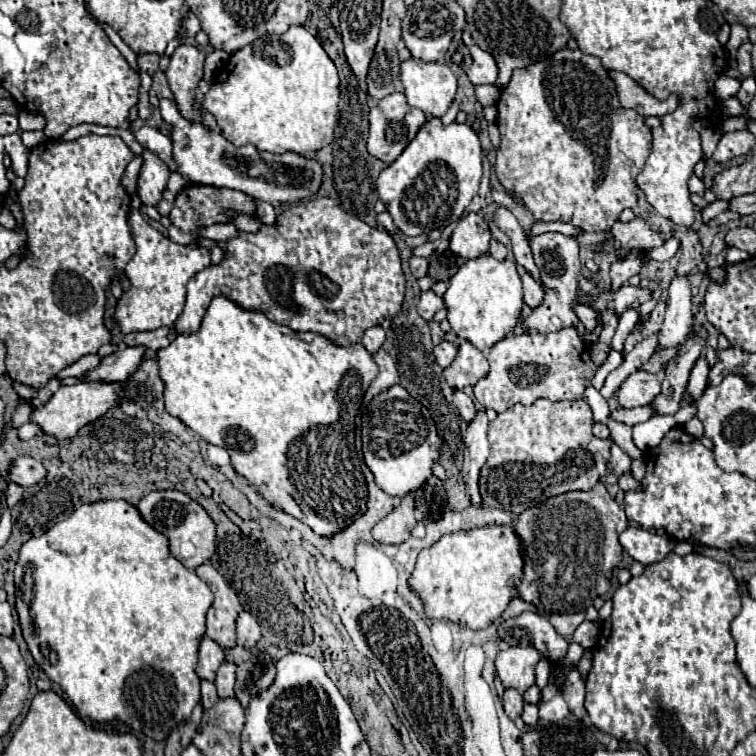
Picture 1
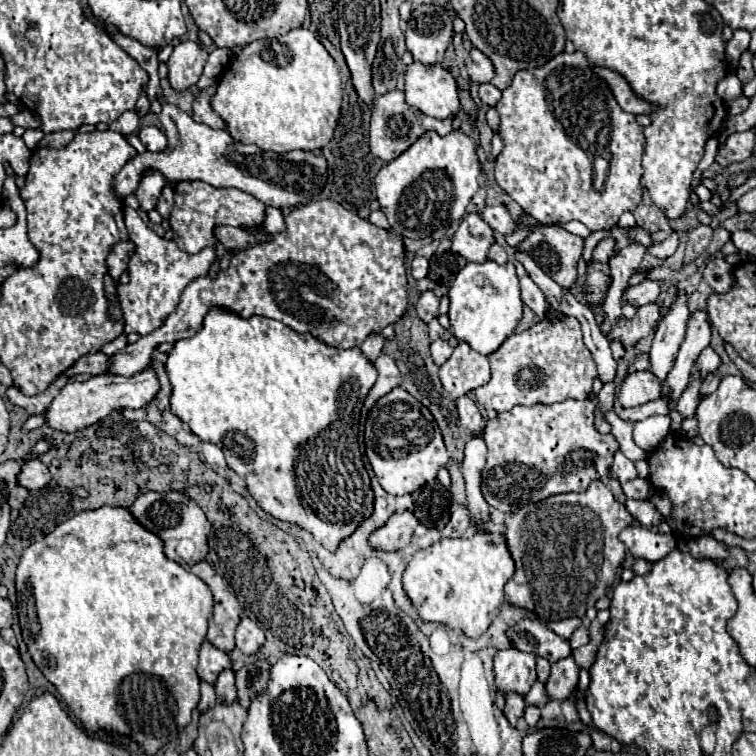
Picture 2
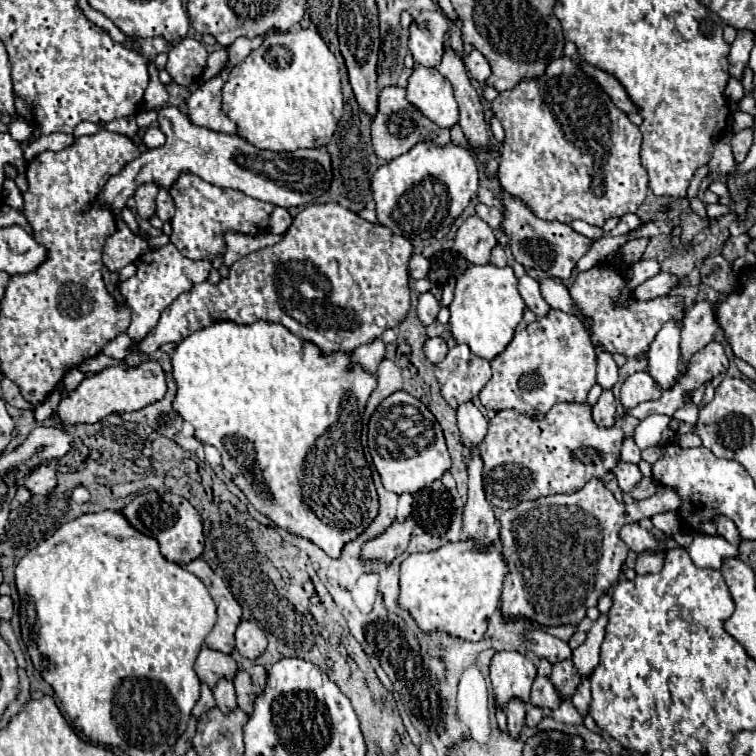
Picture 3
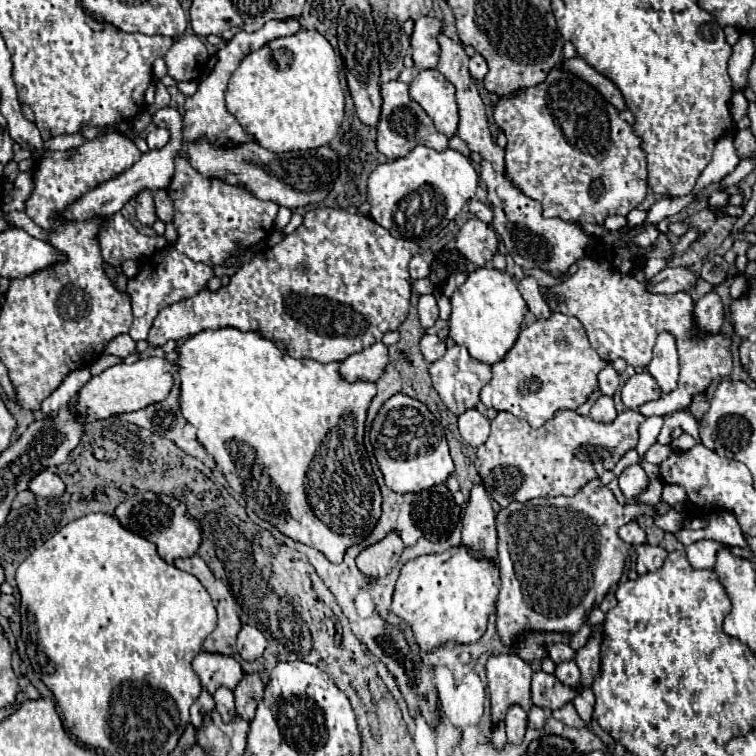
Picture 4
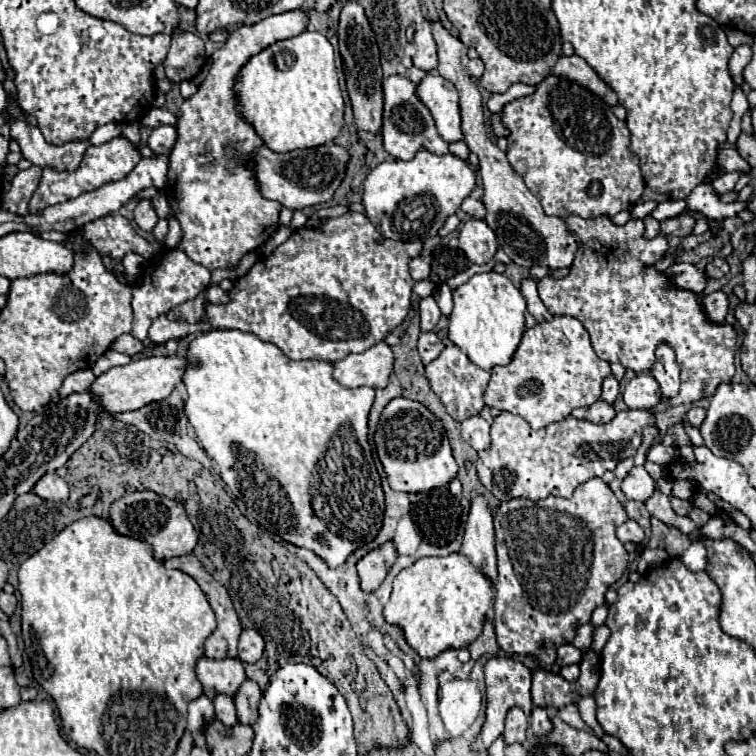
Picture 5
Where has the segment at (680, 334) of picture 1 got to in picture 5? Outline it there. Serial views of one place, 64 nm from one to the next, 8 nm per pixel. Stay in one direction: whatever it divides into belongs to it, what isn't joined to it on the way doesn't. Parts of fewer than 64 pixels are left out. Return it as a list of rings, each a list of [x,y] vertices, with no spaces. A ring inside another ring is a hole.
[[[660,344],[656,350],[656,364],[652,368],[652,376],[660,384],[664,398],[674,398],[680,390],[678,364],[674,358],[674,350],[668,344]]]

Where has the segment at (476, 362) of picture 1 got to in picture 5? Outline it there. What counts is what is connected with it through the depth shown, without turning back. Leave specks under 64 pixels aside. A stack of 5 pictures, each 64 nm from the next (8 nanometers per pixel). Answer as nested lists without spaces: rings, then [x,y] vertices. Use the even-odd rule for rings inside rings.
[[[446,346],[442,350],[442,354],[426,364],[426,380],[430,382],[432,392],[440,398],[440,402],[444,404],[446,412],[456,420],[462,422],[474,414],[480,414],[484,410],[484,390],[488,386],[490,380],[490,372],[478,368],[476,364],[472,364],[468,360],[468,356],[458,348],[458,346]]]

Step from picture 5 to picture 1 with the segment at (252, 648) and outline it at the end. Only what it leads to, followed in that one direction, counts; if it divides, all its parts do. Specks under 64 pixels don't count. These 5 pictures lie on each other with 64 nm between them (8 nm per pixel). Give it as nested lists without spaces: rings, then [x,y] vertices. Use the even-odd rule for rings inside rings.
[[[242,612],[236,620],[236,642],[238,642],[238,646],[252,650],[260,638],[262,638],[260,624],[248,612]]]

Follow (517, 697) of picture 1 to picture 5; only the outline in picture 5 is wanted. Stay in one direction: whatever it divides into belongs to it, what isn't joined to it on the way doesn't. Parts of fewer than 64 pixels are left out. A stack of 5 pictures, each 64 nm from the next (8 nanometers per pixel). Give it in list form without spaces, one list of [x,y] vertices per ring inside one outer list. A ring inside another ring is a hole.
[[[510,708],[506,716],[506,728],[504,728],[504,740],[506,744],[514,742],[524,742],[526,740],[526,730],[528,730],[528,716],[520,708]]]

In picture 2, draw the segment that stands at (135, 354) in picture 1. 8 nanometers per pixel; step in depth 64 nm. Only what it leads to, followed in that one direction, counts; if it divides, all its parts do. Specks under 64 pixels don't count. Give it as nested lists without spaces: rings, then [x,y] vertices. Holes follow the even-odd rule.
[[[312,200],[304,206],[294,208],[286,216],[286,230],[280,234],[272,234],[272,240],[266,244],[258,244],[250,250],[238,252],[230,258],[228,270],[220,270],[216,278],[202,276],[196,278],[186,286],[186,290],[180,296],[180,302],[166,318],[166,322],[142,336],[138,342],[128,344],[120,354],[110,358],[110,372],[132,376],[136,372],[142,372],[146,366],[150,366],[150,354],[152,350],[162,342],[178,342],[184,338],[194,336],[204,322],[204,316],[214,308],[222,306],[224,310],[234,310],[234,314],[242,318],[250,316],[264,316],[278,322],[284,322],[294,332],[306,334],[314,330],[314,336],[336,348],[354,348],[360,346],[370,334],[382,332],[388,324],[398,322],[408,306],[408,280],[406,280],[406,248],[398,234],[378,228],[370,224],[368,220],[360,218],[358,214],[346,210],[334,200]],[[284,294],[296,294],[288,300],[278,300]]]

